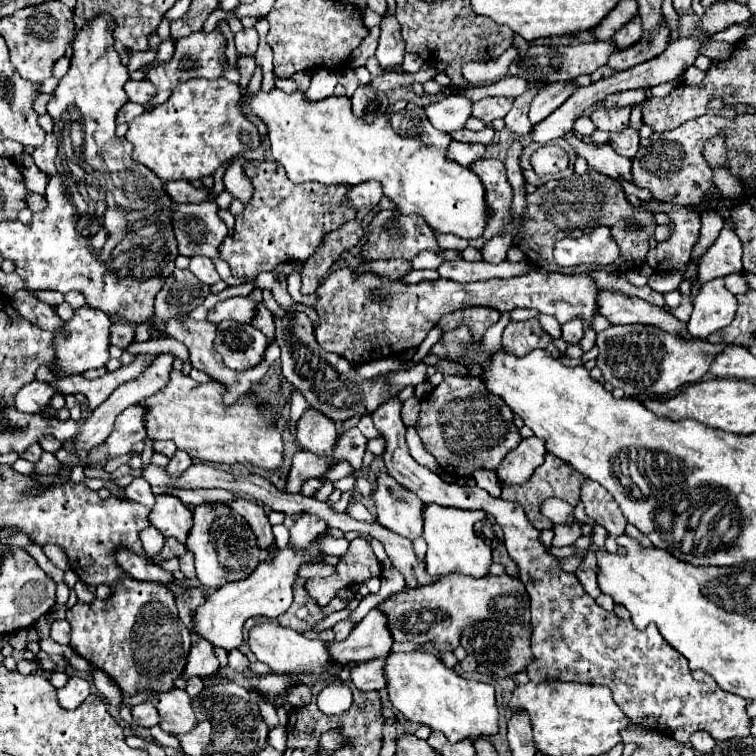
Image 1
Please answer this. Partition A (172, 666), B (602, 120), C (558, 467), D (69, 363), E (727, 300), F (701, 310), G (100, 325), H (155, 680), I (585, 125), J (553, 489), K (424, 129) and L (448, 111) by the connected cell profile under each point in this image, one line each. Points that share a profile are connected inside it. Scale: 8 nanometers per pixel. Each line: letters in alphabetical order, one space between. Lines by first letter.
A H
B
C J
D G
E F
I
K
L

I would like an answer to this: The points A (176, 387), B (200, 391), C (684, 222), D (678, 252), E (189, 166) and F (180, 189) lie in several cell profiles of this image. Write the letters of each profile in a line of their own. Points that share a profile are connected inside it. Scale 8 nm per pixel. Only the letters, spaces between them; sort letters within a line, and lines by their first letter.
A B
C D
E
F

